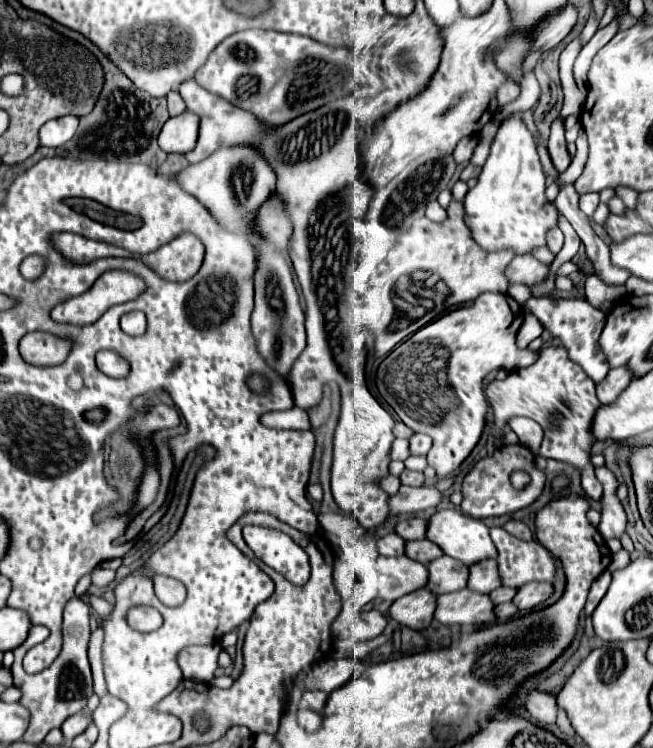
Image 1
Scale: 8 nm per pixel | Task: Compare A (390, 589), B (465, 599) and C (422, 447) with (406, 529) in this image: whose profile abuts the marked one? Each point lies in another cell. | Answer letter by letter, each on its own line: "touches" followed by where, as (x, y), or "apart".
A: apart
B: apart
C: apart

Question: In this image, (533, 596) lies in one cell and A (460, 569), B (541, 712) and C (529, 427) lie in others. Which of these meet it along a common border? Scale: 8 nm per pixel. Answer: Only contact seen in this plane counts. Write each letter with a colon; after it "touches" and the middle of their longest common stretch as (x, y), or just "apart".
A: apart
B: apart
C: apart

